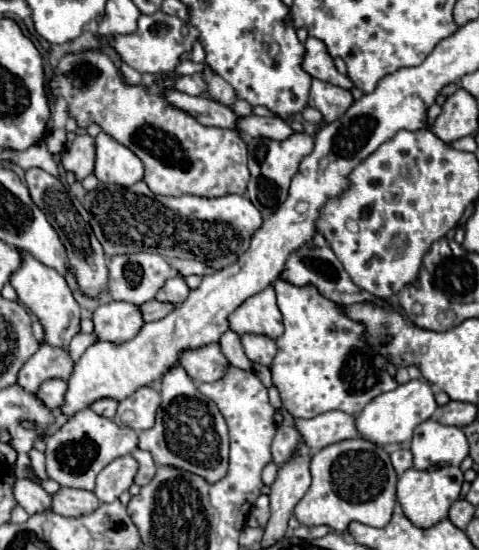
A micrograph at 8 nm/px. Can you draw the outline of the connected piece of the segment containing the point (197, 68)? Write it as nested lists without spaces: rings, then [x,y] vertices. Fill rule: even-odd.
[[[187,60],[187,62],[183,62],[183,64],[177,68],[177,72],[175,72],[175,74],[179,74],[179,76],[193,75],[194,73],[201,72],[207,67],[208,65],[206,63],[195,63],[191,60]]]

